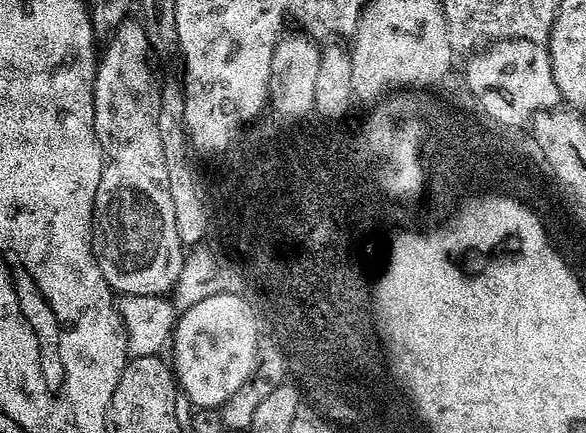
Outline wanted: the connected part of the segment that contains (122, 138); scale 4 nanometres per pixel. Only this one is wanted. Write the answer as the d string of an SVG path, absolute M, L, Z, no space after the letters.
M127 18L106 41L95 70L93 86L93 118L95 133L103 151L101 180L97 182L97 198L91 219L91 245L95 251L97 266L105 274L105 282L112 293L124 296L166 297L174 289L181 274L185 257L185 245L179 236L172 195L169 194L168 171L165 154L162 153L161 134L157 118L160 95L157 84L151 81L151 68L147 65L149 47L146 30L138 19Z

